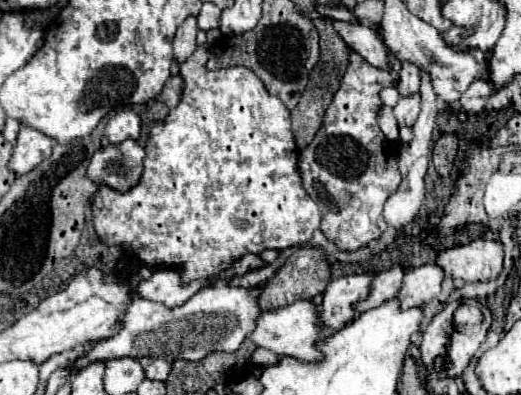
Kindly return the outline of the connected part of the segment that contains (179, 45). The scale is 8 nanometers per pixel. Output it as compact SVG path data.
M196 18L184 20L174 36L174 60L182 64L196 50Z

